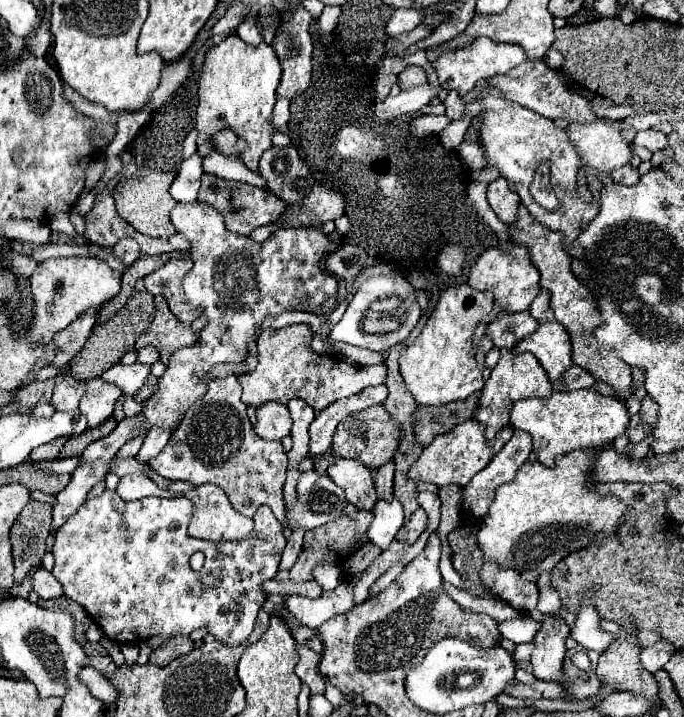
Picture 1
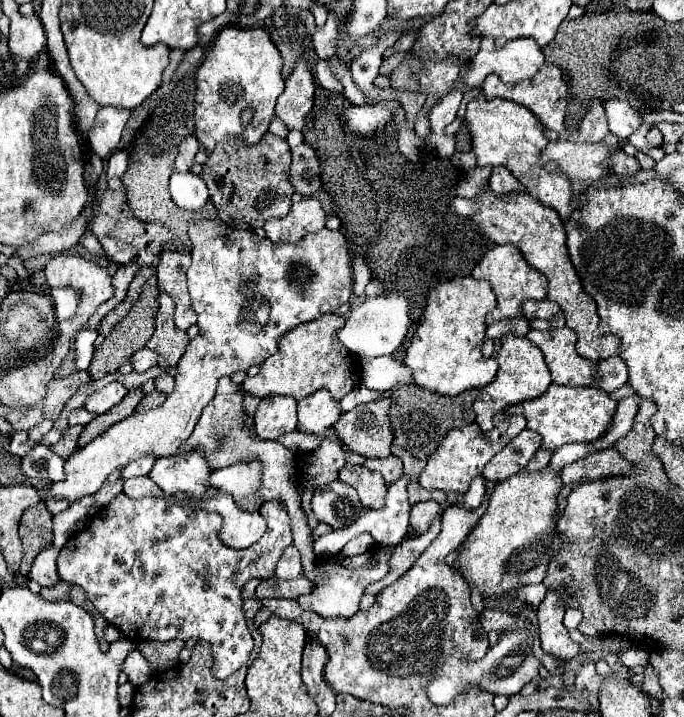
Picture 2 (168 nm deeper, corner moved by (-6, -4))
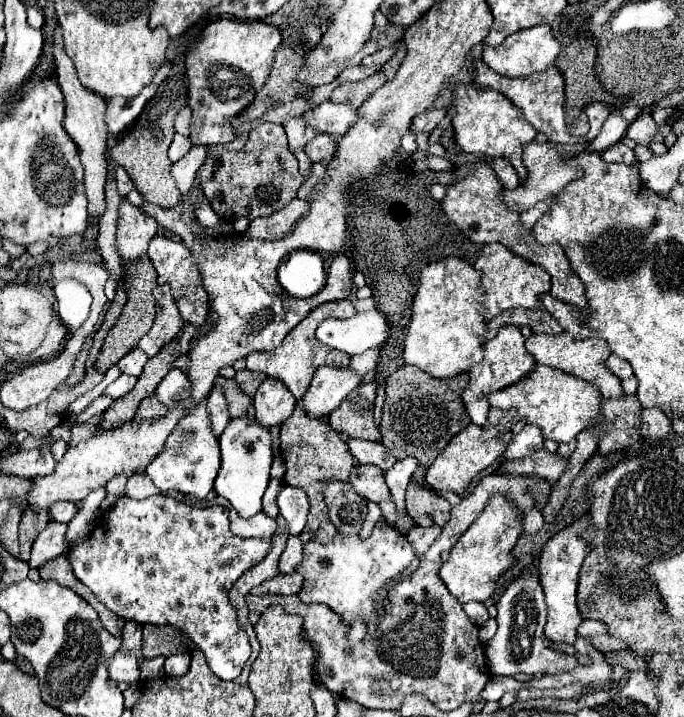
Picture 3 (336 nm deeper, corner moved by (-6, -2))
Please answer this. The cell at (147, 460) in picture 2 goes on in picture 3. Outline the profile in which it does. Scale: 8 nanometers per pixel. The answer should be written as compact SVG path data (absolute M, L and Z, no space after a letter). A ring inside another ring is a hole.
M119 474L115 476L111 482L107 482L107 494L115 494L115 496L123 496L125 494L125 482L127 482L129 474Z

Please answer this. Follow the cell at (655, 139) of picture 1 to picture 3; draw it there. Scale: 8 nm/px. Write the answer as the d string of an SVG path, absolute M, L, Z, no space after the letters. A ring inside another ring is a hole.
M643 112L627 130L627 136L631 140L635 140L637 144L649 144L659 132L659 126L655 124L655 120L651 118L649 112Z

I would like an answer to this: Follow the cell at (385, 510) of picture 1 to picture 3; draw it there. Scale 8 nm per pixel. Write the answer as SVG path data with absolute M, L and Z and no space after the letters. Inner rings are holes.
M403 458L385 474L387 486L393 494L395 504L397 504L397 512L401 512L401 514L405 512L405 488L411 482L411 476L413 476L417 466L419 464L417 464L415 458Z

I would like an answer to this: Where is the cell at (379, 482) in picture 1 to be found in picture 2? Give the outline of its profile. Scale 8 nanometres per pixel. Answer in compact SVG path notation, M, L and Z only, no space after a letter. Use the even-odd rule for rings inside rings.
M387 456L387 458L367 458L365 468L377 470L383 474L387 484L393 484L401 474L403 474L403 464L397 456Z

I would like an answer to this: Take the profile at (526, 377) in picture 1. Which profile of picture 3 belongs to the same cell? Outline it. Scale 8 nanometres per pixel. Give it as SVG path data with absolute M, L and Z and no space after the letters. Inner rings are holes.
M503 326L495 338L487 340L483 344L483 362L473 364L473 368L469 372L469 386L463 390L465 408L467 408L467 414L471 416L473 424L479 424L479 426L485 424L487 412L489 412L487 396L491 392L517 384L521 378L529 376L535 370L535 364L537 362L533 360L533 356L525 350L525 338L517 326Z

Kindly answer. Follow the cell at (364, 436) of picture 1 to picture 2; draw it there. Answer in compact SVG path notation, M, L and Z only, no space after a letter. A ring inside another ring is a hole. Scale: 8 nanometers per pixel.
M389 398L371 400L359 404L353 410L341 414L333 430L339 440L353 452L365 458L385 458L391 448L391 426L389 426Z

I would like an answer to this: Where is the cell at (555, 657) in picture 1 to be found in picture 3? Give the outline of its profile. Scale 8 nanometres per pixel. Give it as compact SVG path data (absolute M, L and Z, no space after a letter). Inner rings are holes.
M573 522L565 530L561 530L557 536L553 536L541 552L541 586L545 592L547 602L547 624L545 624L545 636L555 644L575 644L577 642L577 626L581 622L581 616L577 612L577 576L579 568L587 556L587 546L583 540L579 540L579 526Z

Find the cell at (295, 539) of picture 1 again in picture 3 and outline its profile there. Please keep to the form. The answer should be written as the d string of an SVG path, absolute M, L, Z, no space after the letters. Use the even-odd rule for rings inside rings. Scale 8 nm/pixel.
M319 368L311 380L309 392L301 400L303 410L311 418L327 418L359 384L361 376L357 376L351 368Z

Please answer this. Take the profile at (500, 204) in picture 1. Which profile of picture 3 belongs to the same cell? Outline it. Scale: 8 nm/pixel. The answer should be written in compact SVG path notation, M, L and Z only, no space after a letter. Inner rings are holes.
M495 158L493 160L493 170L495 170L499 182L503 184L503 188L513 190L513 188L519 186L519 176L517 176L515 168L511 166L511 162L507 162L505 158Z

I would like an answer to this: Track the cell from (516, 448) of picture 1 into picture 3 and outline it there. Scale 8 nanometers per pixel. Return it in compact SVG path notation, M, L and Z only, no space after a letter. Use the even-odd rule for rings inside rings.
M527 424L507 446L503 460L515 460L515 458L523 458L523 456L531 456L533 452L543 448L543 432L539 426L531 426Z

